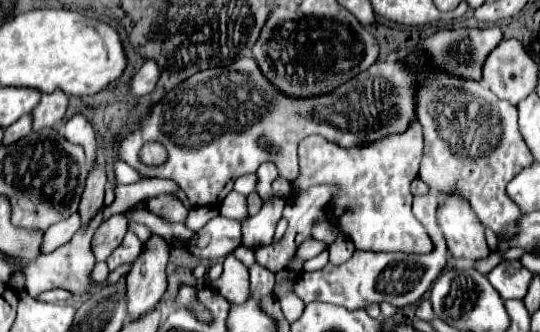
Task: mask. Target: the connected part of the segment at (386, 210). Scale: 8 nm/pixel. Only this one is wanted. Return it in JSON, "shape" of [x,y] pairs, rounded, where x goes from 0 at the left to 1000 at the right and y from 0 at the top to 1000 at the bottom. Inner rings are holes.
{"shape":[[[774,364],[744,407],[656,449],[630,449],[600,413],[578,407],[556,431],[556,533],[544,545],[544,569],[559,575],[596,551],[626,557],[630,581],[615,593],[604,654],[619,684],[630,684],[633,702],[656,720],[659,750],[796,762],[800,726],[759,636],[759,551],[774,533],[781,443],[785,413]]]}

